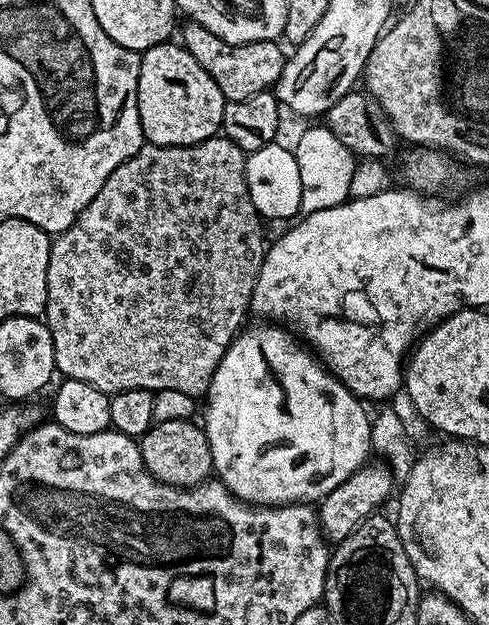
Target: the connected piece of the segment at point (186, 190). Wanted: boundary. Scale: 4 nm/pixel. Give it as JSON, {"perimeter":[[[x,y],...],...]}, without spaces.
{"perimeter":[[[216,135],[196,145],[152,145],[144,143],[93,195],[93,199],[77,215],[77,219],[64,233],[51,242],[49,271],[47,272],[47,311],[45,324],[53,335],[53,355],[56,370],[66,379],[81,379],[81,383],[93,383],[97,391],[114,395],[121,391],[149,389],[158,391],[185,391],[196,399],[206,398],[209,383],[225,355],[225,351],[244,328],[243,320],[249,317],[253,287],[263,266],[265,240],[264,218],[253,207],[247,186],[247,158],[241,147],[228,137]]]}

